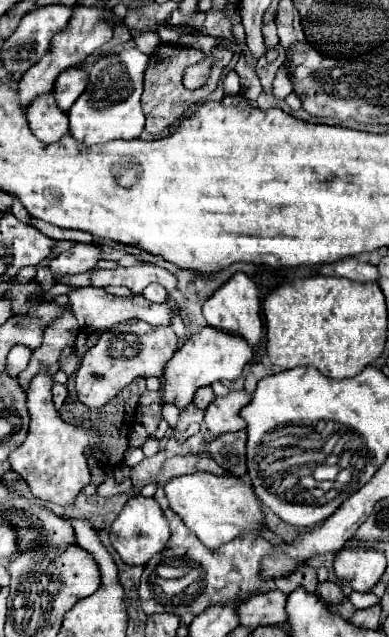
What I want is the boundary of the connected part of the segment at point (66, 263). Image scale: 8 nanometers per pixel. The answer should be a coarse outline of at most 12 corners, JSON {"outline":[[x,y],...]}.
{"outline":[[74,243],[50,263],[54,277],[86,273],[102,259],[98,243]]}

